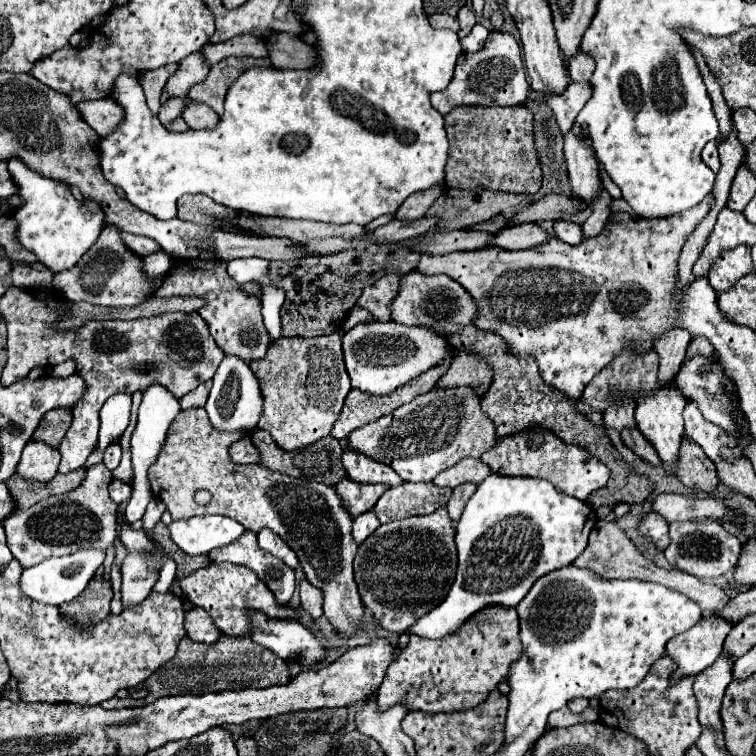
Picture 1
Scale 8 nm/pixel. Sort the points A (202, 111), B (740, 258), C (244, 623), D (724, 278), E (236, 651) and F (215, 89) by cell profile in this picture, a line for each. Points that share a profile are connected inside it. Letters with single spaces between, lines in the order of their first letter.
A
B D
C
E
F

